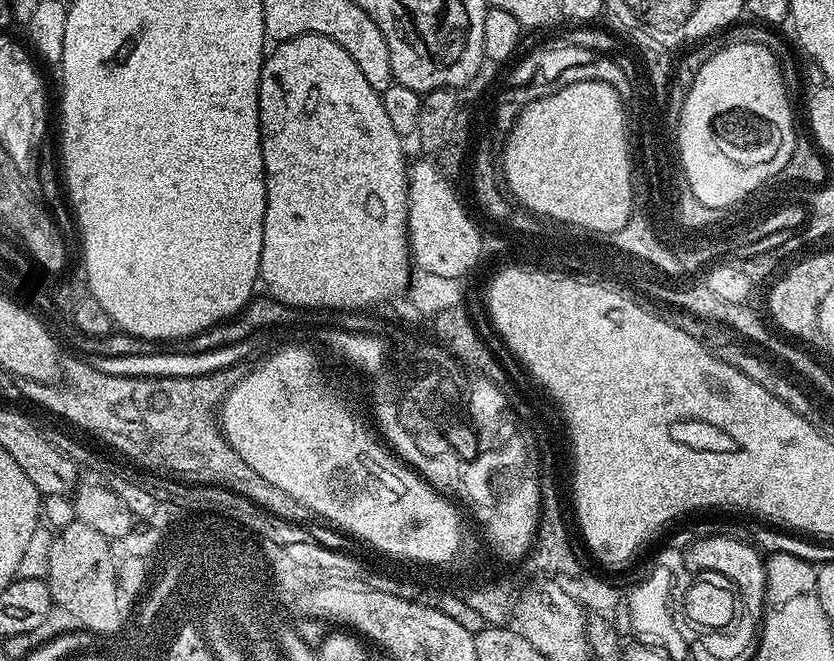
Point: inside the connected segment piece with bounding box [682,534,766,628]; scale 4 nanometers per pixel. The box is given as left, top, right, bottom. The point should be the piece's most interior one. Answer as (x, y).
(739, 562)

